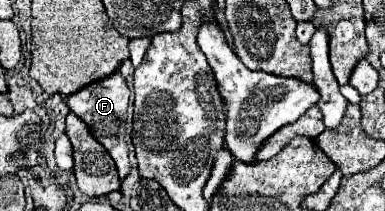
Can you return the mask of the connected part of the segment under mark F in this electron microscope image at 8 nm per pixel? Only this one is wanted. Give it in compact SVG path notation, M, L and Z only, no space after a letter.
M114 71L114 75L108 75L106 79L100 79L98 83L90 83L76 91L74 95L66 97L66 105L74 115L78 115L90 129L90 133L106 147L106 151L112 155L120 179L124 179L130 171L130 161L128 161L128 147L124 143L126 135L126 107L128 107L128 97L130 89L122 77L120 71Z

